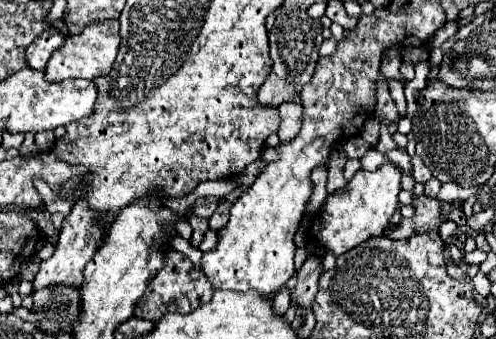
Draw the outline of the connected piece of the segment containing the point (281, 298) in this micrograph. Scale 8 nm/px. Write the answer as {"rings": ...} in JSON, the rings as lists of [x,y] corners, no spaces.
{"rings":[[[286,288],[274,296],[274,310],[280,312],[280,316],[284,316],[288,308],[290,308],[290,290]]]}

